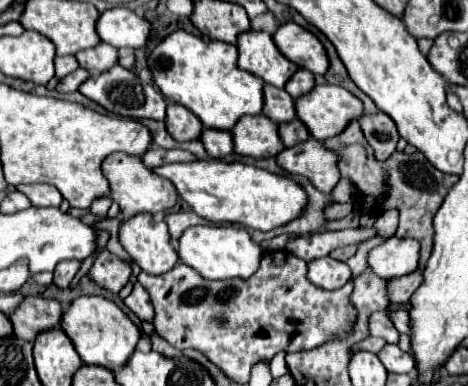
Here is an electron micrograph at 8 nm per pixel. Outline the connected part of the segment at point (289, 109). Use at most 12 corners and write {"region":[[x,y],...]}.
{"region":[[265,84],[263,114],[273,122],[297,118],[295,100]]}

